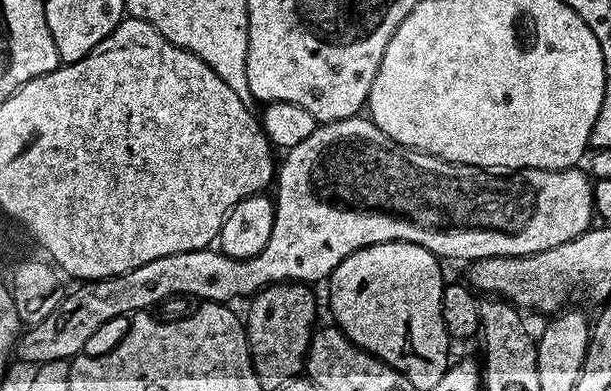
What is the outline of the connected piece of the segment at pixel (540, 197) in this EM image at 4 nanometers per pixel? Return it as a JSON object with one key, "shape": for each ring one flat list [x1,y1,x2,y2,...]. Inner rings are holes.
{"shape":[[355,117,352,119,338,119,335,123,324,123,315,126,312,137,304,137,300,145,290,147,285,152,286,160,281,160,280,166,276,171,276,187,278,183,278,195,276,194,276,206,274,208,274,224,272,225,272,237,268,237,268,245,261,253,251,259,233,259,232,256,223,253,218,249,203,249,200,251,185,251,180,254,172,254,168,257,157,258,156,261,146,262,126,274,115,276,113,279,88,281,81,284,80,289,72,295,67,294,58,306,54,315,45,318,40,323,29,326,20,336,16,343,16,355,33,365,43,363,55,363,71,360,79,356,82,352,83,345,96,331,98,326,108,322,116,315,132,315,150,309,150,306,164,300,172,295,189,295,192,293,198,298,198,301,209,301,211,303,229,304,230,299,237,295,253,296,264,287,271,285,282,285,287,281,293,281,298,285,315,285,325,280,352,253,356,253,365,247,371,247,377,243,415,243,424,249,428,249,433,255,446,259,470,259,477,261,480,259,496,259,499,257,513,257,515,255,535,255,544,249,552,249,556,245,564,245,564,241,572,241,578,235,583,235,585,231,590,230,592,220,595,218,594,210,594,188,592,179,585,170,578,167,569,167,563,171,545,171,535,167,519,167,517,169,491,169,489,167,470,167,466,163,448,163,444,159,438,159,434,155,428,155,425,151,415,151,413,149,390,149,394,151,385,151,382,147,373,147,370,143,361,143,358,139,379,139,383,138,381,129,376,124,371,123,369,118]]}

